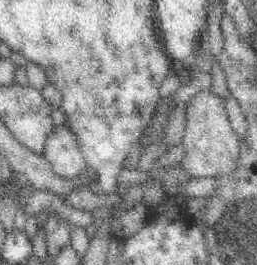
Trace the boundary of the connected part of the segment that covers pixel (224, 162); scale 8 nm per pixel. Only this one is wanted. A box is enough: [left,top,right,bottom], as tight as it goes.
[179,89,239,178]

